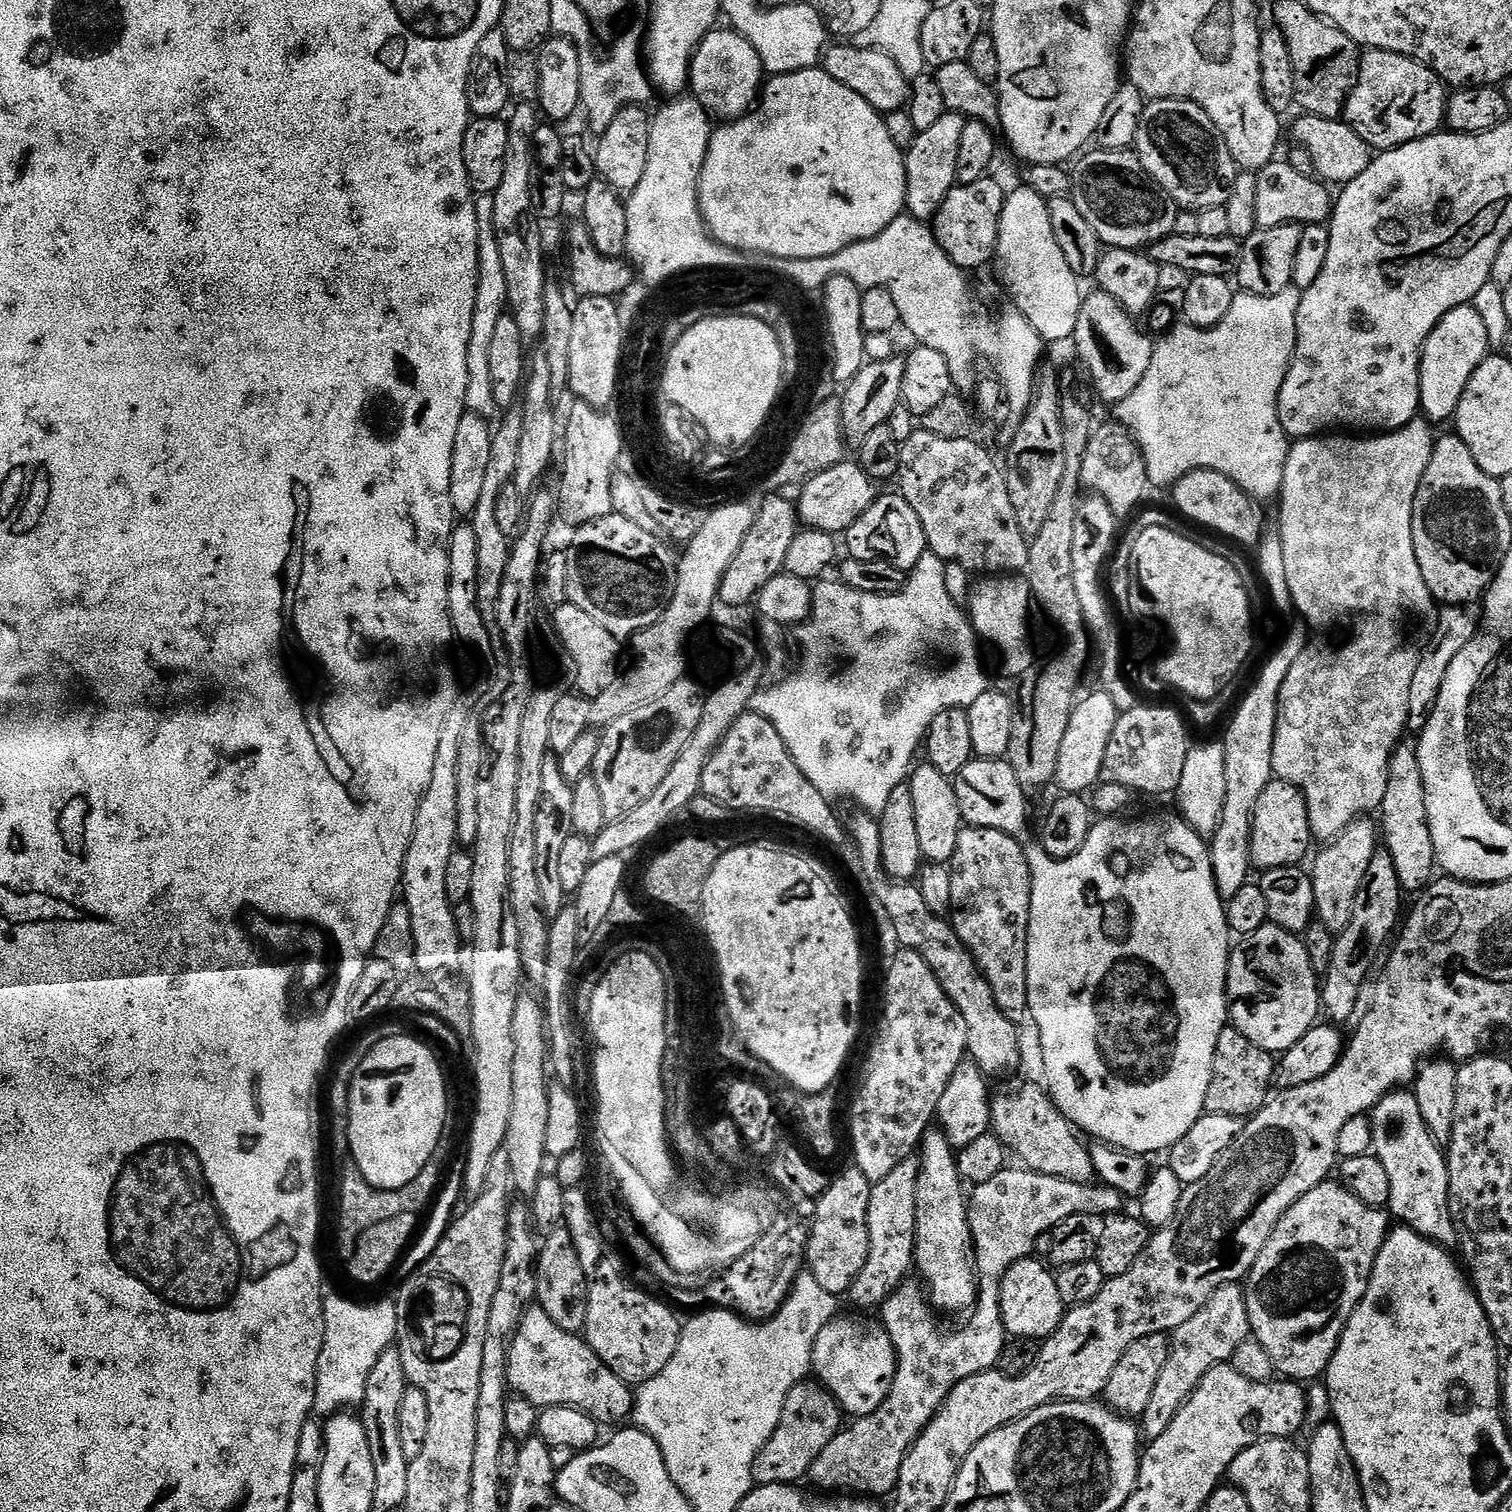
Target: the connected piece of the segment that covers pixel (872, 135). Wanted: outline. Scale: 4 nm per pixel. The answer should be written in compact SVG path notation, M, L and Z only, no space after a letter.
M823 67L807 68L801 72L791 72L785 76L772 76L763 85L762 99L747 114L719 125L712 133L705 164L702 166L699 189L700 212L708 231L729 248L746 252L757 252L766 256L776 256L779 260L813 260L837 256L843 248L849 248L863 240L874 238L894 222L905 211L908 203L908 166L905 153L894 146L890 130L886 130L884 116L866 102L854 90L842 86L825 72Z

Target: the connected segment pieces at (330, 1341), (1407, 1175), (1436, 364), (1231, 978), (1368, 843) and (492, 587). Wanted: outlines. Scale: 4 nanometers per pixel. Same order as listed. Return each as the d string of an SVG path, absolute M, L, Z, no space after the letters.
M325 1295L324 1341L318 1358L315 1415L331 1418L341 1410L363 1405L366 1380L384 1352L393 1347L396 1338L396 1306L391 1299L381 1304L355 1304L344 1296Z
M1415 1091L1390 1092L1376 1103L1370 1113L1372 1124L1371 1151L1386 1166L1390 1177L1390 1198L1387 1207L1397 1221L1413 1228L1427 1240L1441 1246L1455 1245L1458 1225L1452 1219L1448 1201L1448 1161L1441 1145L1430 1134Z
M1475 306L1450 310L1424 343L1420 359L1420 407L1429 421L1448 420L1455 417L1458 402L1478 366L1490 354L1486 325L1478 318Z
M1271 922L1264 924L1252 936L1241 939L1240 945L1231 949L1228 957L1228 998L1230 1001L1230 1024L1237 1028L1254 1046L1273 1054L1283 1054L1309 1032L1322 1012L1322 984L1312 969L1310 954L1303 939L1297 933L1287 932Z
M1361 818L1338 837L1325 843L1324 848L1311 861L1310 875L1314 886L1314 902L1319 923L1326 925L1333 934L1339 934L1350 926L1350 918L1354 918L1354 902L1358 898L1358 890L1362 886L1362 878L1366 878L1366 870L1370 860L1378 851L1378 824L1375 819Z
M513 406L503 413L504 421L498 426L495 425L492 434L490 467L486 470L486 483L482 486L482 498L478 501L478 506L470 517L471 526L478 534L480 595L484 598L500 596L504 579L507 576L507 566L512 557L510 537L502 534L502 529L498 526L495 503L498 502L498 496L504 485L513 483L516 479L518 446L522 443L523 414L523 407Z

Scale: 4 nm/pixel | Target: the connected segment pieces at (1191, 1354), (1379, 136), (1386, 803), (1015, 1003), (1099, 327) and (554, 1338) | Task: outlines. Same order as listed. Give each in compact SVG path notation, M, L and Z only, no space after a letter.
M1240 1284L1222 1286L1209 1298L1206 1306L1202 1306L1198 1314L1194 1314L1194 1318L1182 1322L1182 1326L1178 1326L1176 1331L1171 1333L1170 1358L1166 1358L1166 1367L1154 1386L1150 1406L1146 1406L1142 1417L1143 1435L1149 1441L1154 1441L1166 1434L1170 1422L1178 1418L1178 1410L1182 1410L1182 1406L1192 1397L1202 1378L1206 1378L1206 1374L1210 1374L1210 1370L1220 1364L1229 1363L1234 1350L1238 1350L1238 1346L1242 1346L1242 1342L1246 1342L1251 1336L1252 1326L1244 1288Z
M1369 48L1360 57L1356 85L1348 95L1348 101L1344 103L1342 116L1358 134L1358 138L1368 143L1369 148L1373 150L1400 148L1415 140L1434 136L1445 127L1449 95L1449 89L1434 69L1409 56L1394 54L1390 50Z
M1397 744L1390 760L1386 798L1378 809L1378 824L1382 829L1382 844L1394 858L1394 870L1398 870L1398 882L1405 893L1423 893L1438 872L1434 838L1430 838L1430 822L1426 810L1426 786L1422 782L1422 766L1418 762L1416 744Z
M971 826L961 827L958 834L958 846L956 852L950 861L952 869L952 911L950 913L950 923L954 931L958 934L958 938L962 943L972 951L973 958L976 959L976 965L984 972L984 977L990 982L990 986L994 990L994 998L998 1002L998 1006L1002 1010L1002 1014L1006 1014L1006 1018L1020 1022L1024 1016L1029 1015L1028 1010L1028 927L1030 926L1030 894L1032 893L1032 879L1030 878L1030 866L1026 862L1026 854L1022 850L1022 846L1012 836L1008 836L1005 832L999 832L997 828L974 828Z
M1092 290L1089 296L1087 293L1080 301L1078 326L1074 337L1074 352L1078 360L1080 356L1081 362L1088 367L1088 376L1092 379L1092 384L1096 387L1097 394L1109 406L1115 406L1130 394L1134 394L1138 382L1142 382L1142 378L1146 378L1146 370L1150 370L1154 347L1153 337L1141 325L1140 329L1132 320L1135 320L1133 313L1127 312L1120 303L1114 298L1110 298L1110 294L1105 292Z
M538 1306L529 1307L525 1312L512 1340L512 1349L508 1352L508 1387L536 1408L577 1408L600 1426L623 1425L631 1417L634 1403L633 1389L594 1354L583 1335L554 1326L554 1318Z

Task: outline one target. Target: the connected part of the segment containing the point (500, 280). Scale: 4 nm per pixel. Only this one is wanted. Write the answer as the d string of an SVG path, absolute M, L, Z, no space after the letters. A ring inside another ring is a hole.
M491 194L476 196L478 214L478 242L480 243L480 269L478 270L478 298L474 304L474 326L470 330L470 350L468 351L468 386L466 388L467 411L485 418L501 411L494 398L494 381L490 376L490 346L498 318L506 314L508 291L506 273L502 267L502 253L498 250L498 234L494 234L494 198Z

